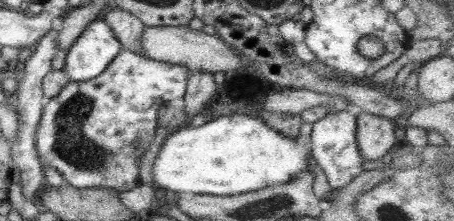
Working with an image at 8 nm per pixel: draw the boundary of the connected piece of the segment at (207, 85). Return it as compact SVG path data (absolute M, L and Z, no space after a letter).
M194 72L191 74L186 83L186 91L183 96L184 102L179 102L182 105L183 111L188 118L197 116L203 106L209 102L209 98L215 94L217 85L214 81L213 74L209 72Z

